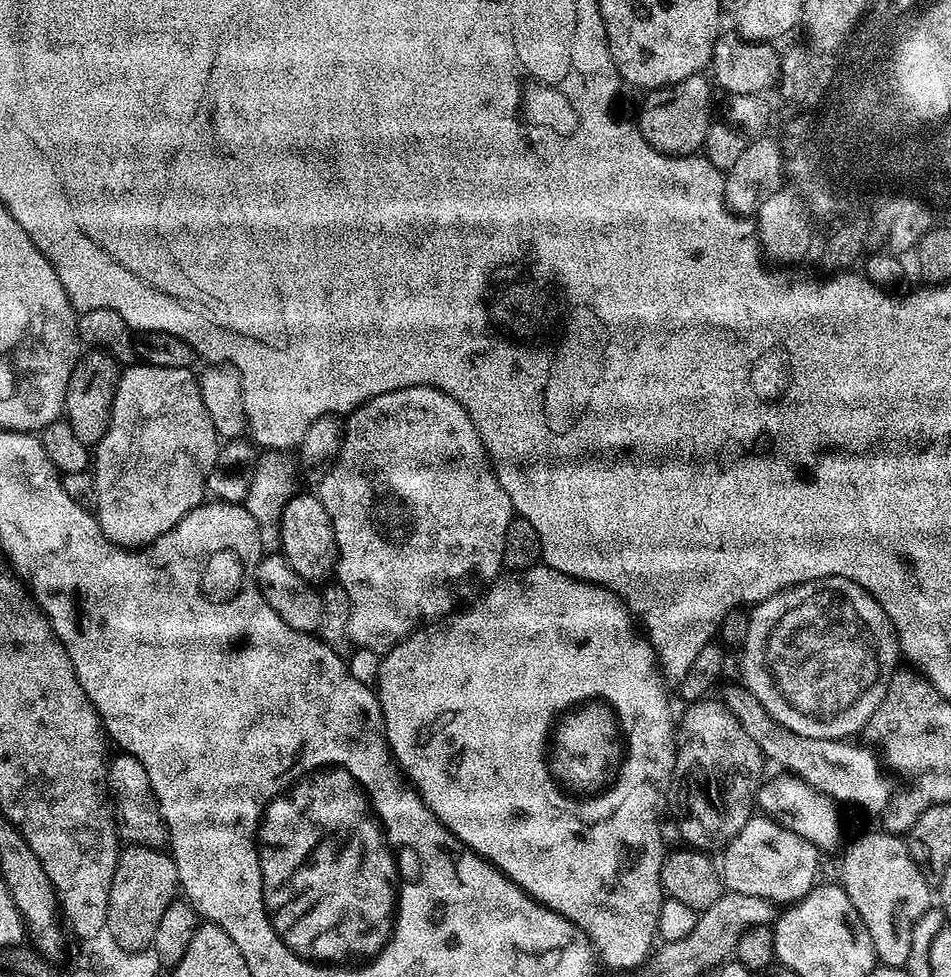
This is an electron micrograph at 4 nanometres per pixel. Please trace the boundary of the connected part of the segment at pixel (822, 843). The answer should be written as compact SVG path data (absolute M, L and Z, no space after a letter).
M780 774L773 780L765 779L758 789L758 808L783 828L806 838L818 850L836 848L840 844L840 816L836 813L837 801L812 788L796 775Z

